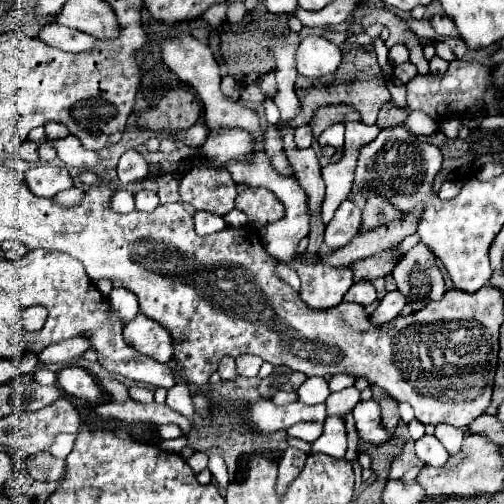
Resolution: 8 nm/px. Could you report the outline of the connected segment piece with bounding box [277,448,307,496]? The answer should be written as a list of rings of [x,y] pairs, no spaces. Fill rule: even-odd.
[[[287,448],[281,462],[279,462],[279,476],[277,476],[277,494],[283,496],[287,486],[297,478],[305,466],[307,454],[297,448]]]

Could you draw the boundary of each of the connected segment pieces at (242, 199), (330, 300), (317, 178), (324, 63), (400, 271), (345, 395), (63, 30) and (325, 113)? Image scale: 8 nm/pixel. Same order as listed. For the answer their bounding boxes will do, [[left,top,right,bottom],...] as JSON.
[[235,188,283,228],[293,262,353,310],[281,126,325,256],[297,36,341,78],[393,244,445,310],[325,386,359,418],[39,24,99,52],[309,104,361,138]]

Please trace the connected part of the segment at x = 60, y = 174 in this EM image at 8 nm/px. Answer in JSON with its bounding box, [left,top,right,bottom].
[23,164,73,198]

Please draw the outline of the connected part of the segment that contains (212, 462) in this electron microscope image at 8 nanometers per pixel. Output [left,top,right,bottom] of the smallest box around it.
[209,456,231,490]

